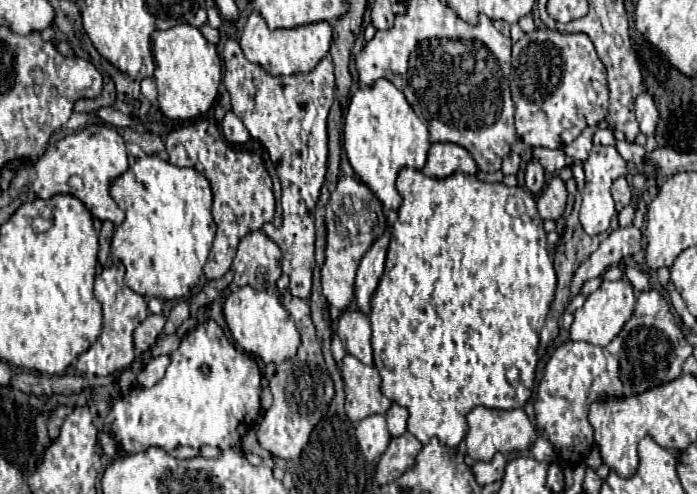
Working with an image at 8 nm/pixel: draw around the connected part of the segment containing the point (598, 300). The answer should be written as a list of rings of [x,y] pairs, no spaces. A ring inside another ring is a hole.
[[[620,278],[614,282],[602,280],[600,288],[596,292],[592,292],[586,298],[584,306],[574,312],[574,322],[570,326],[570,338],[574,342],[584,340],[594,346],[606,346],[610,340],[614,340],[620,334],[622,326],[630,320],[634,306],[636,306],[636,298],[634,298],[634,290],[632,290],[632,284],[628,282],[628,278]]]

